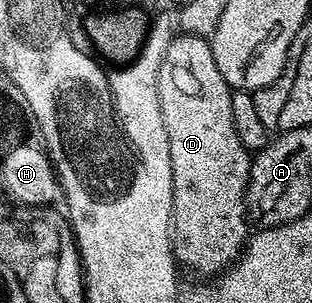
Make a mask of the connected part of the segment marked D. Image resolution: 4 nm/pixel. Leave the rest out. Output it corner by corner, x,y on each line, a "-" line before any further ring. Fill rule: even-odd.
177,33
172,43
166,48
166,56
158,72
158,104
162,108
162,124
166,124
166,136
170,140
170,168
172,169
172,255
177,263
188,270
193,270
200,276
215,276
224,273
246,249
250,237
250,223
246,213
246,195
248,193
248,173
252,167
252,158
249,150
238,140
238,132
234,132
234,115
230,113
230,100
233,89
228,81
218,72
218,64
214,64
212,43
207,37
198,34

